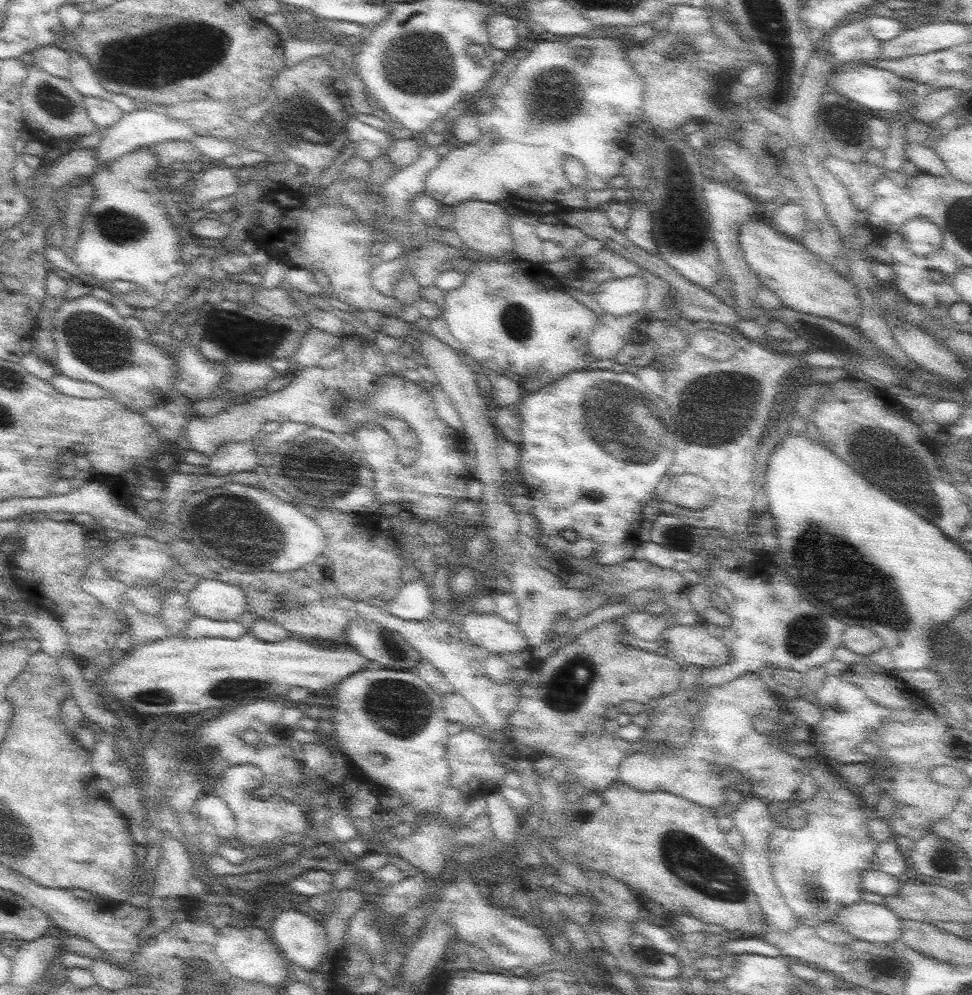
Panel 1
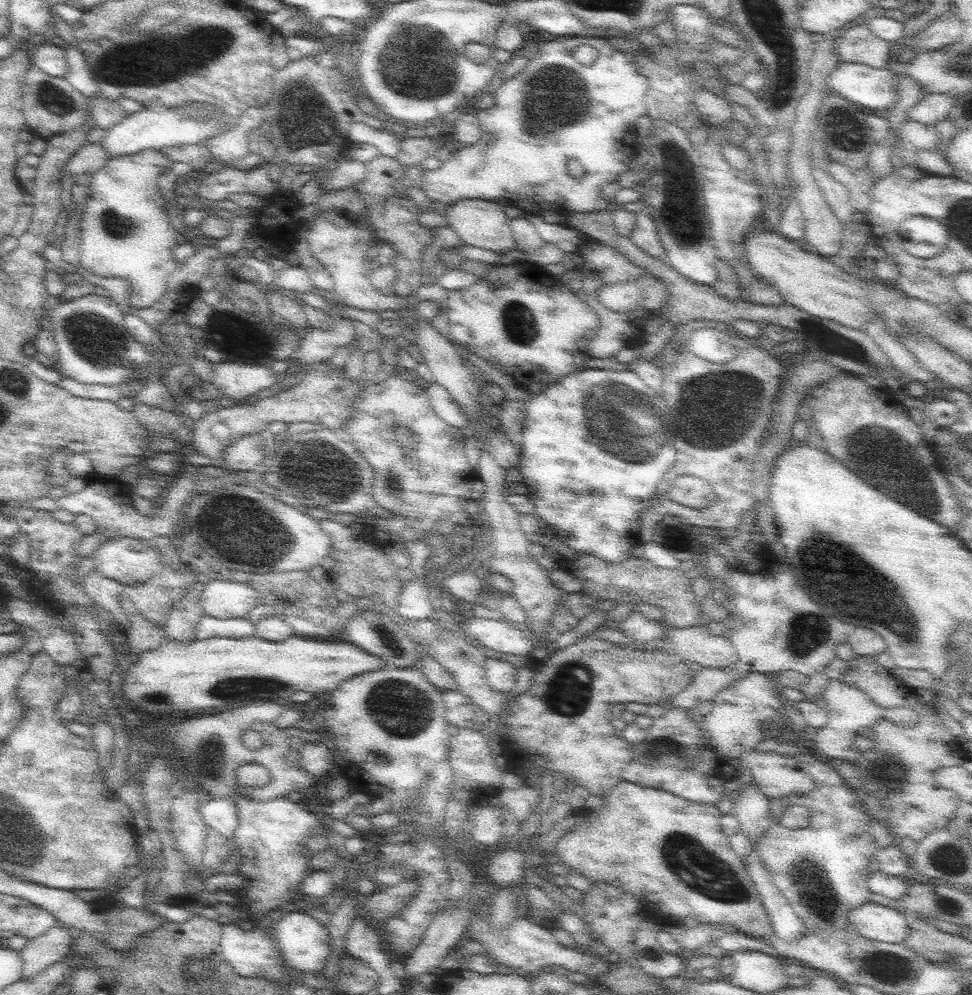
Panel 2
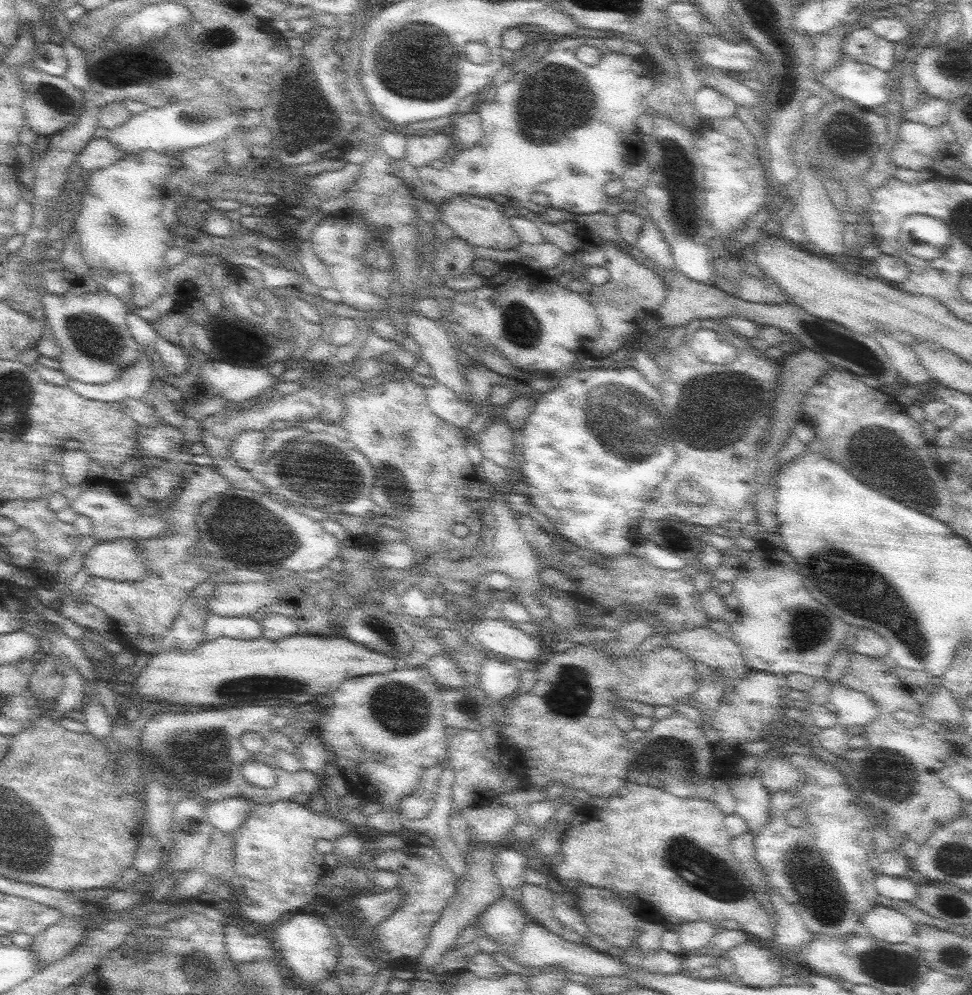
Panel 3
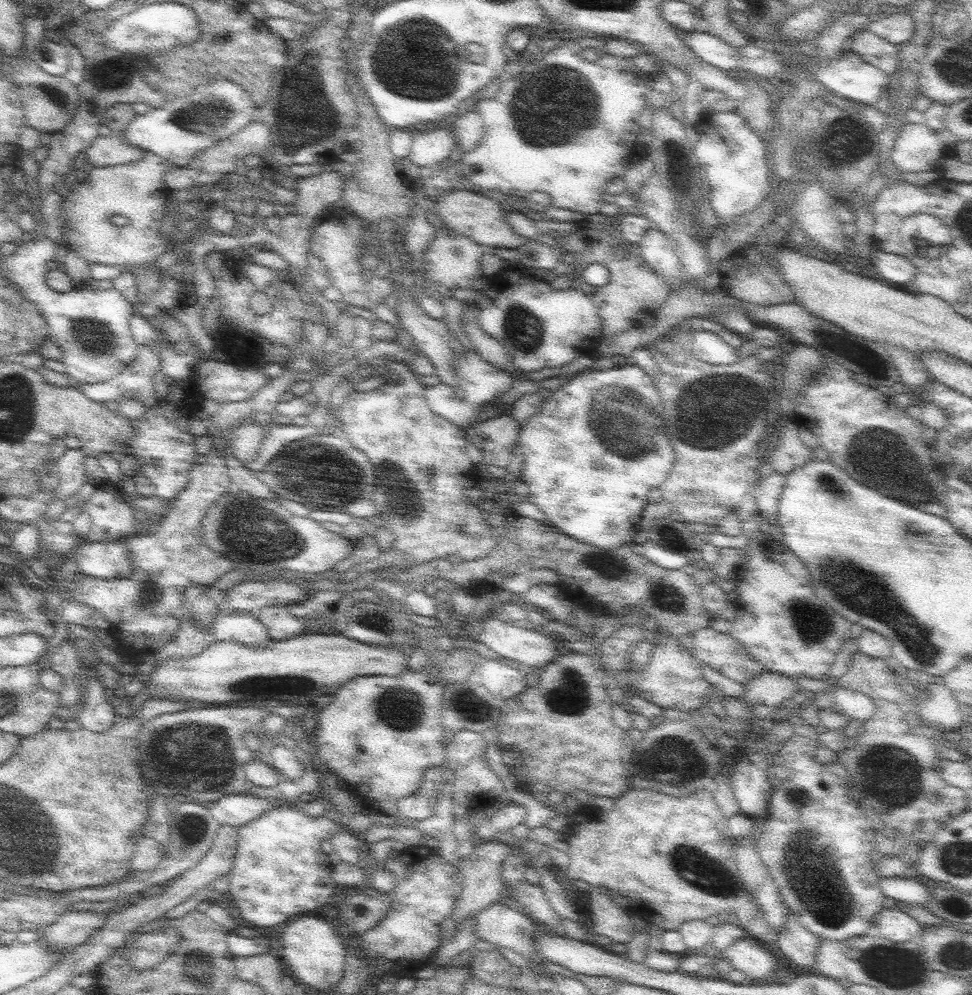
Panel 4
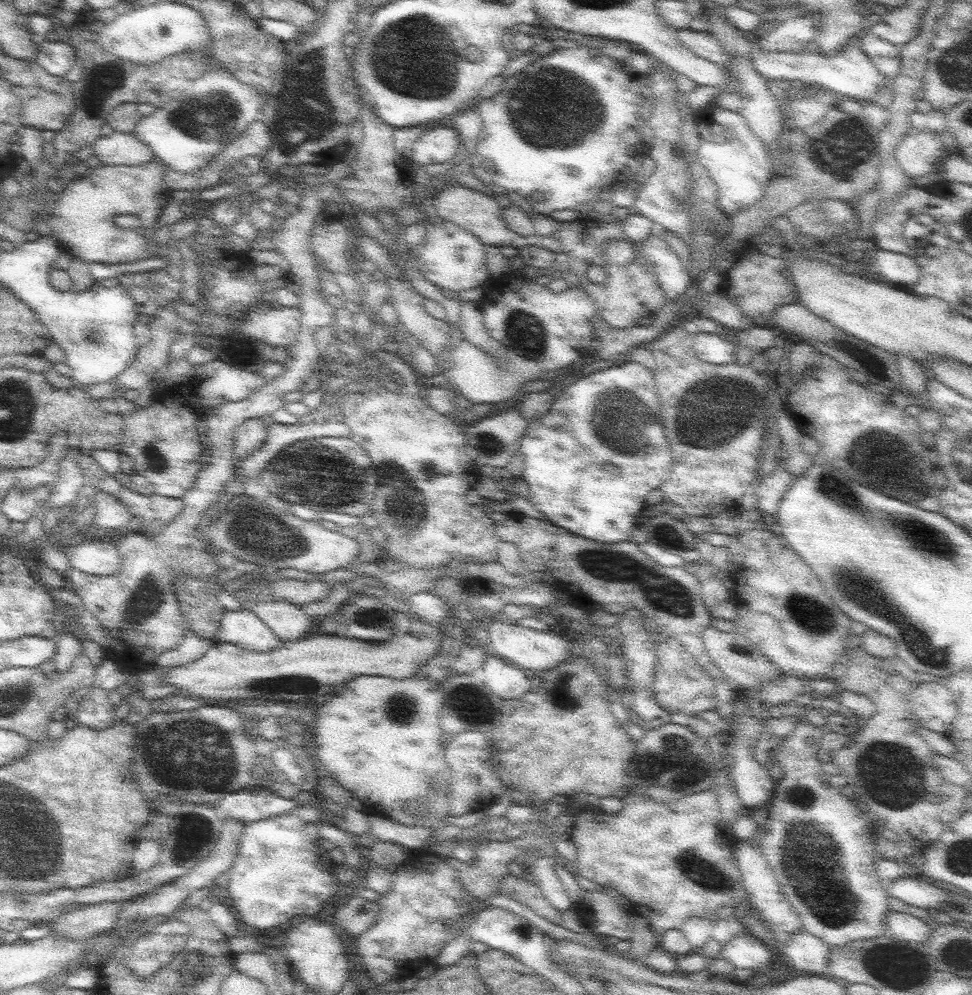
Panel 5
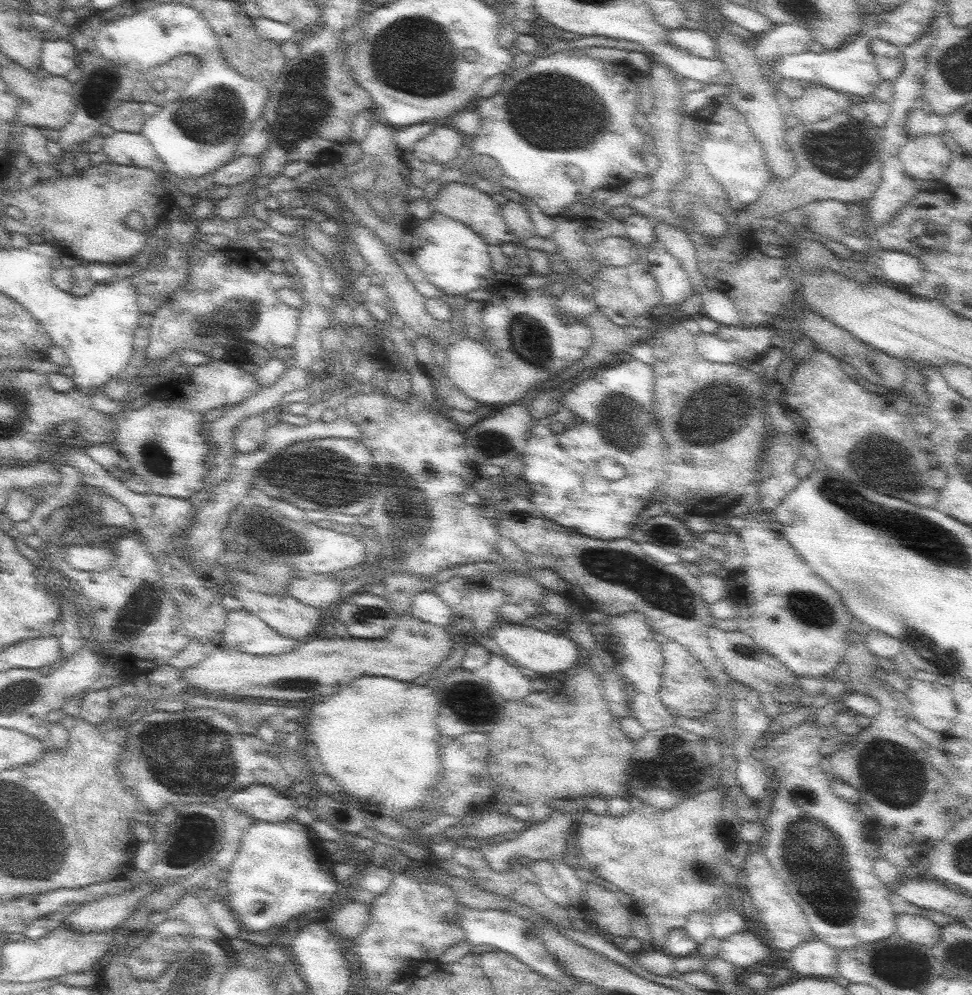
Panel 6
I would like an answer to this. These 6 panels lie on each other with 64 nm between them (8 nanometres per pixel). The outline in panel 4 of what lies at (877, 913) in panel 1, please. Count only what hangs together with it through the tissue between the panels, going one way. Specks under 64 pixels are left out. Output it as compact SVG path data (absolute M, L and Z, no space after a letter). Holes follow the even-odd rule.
M883 908L871 922L873 922L873 930L877 930L879 936L895 944L923 936L923 926L903 910Z

